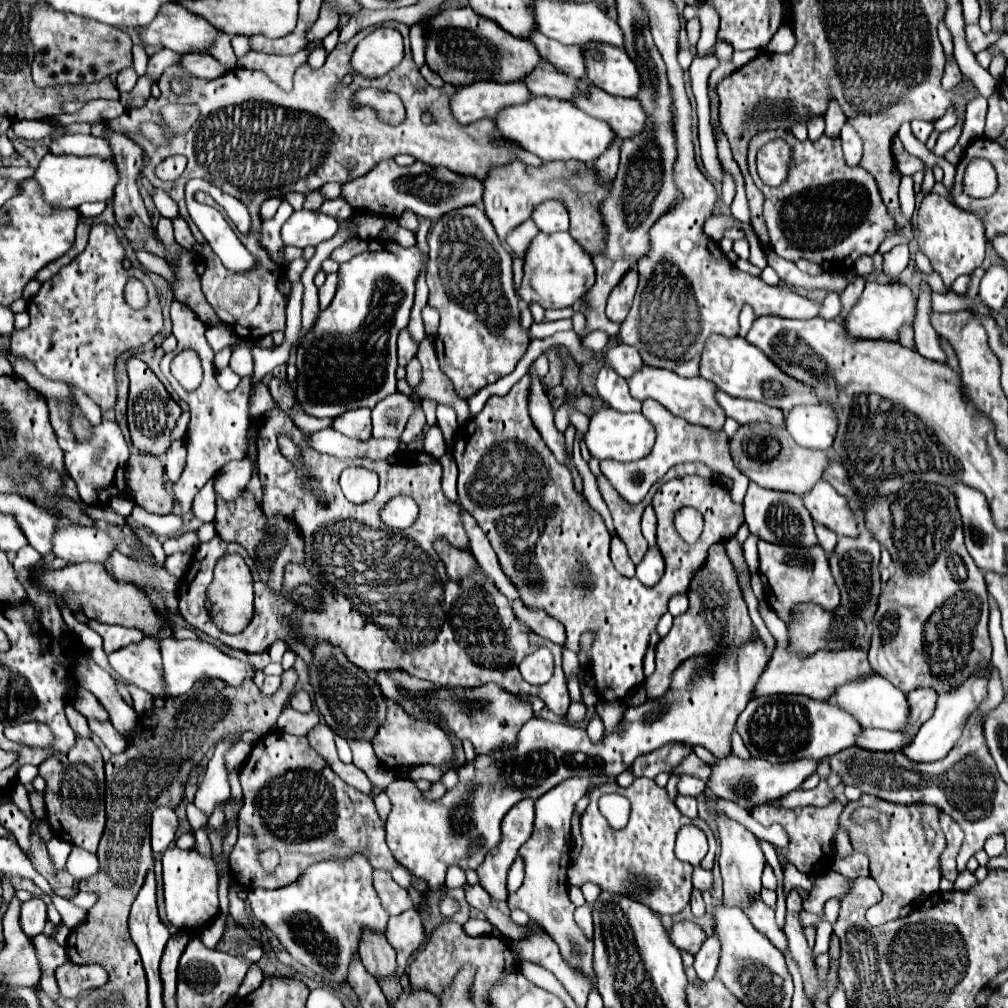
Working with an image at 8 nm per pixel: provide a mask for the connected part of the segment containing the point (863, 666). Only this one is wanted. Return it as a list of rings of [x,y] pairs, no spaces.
[[[766,600],[758,602],[758,610],[770,634],[776,638],[778,648],[774,650],[772,660],[762,672],[756,688],[752,690],[752,696],[758,698],[758,696],[772,696],[772,694],[804,694],[814,700],[826,700],[826,696],[830,696],[830,692],[834,692],[838,684],[846,684],[850,680],[874,674],[874,670],[866,660],[866,652],[862,648],[848,648],[846,652],[816,652],[806,660],[802,660],[800,656],[790,656],[790,652],[786,652],[786,624],[780,620],[780,616]]]

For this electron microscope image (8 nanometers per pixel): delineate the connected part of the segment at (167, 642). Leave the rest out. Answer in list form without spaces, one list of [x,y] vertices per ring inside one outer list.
[[[162,638],[160,640],[160,652],[164,658],[164,690],[166,696],[176,698],[180,694],[186,694],[192,684],[200,678],[220,678],[230,686],[240,686],[244,678],[254,678],[256,668],[252,664],[244,664],[236,658],[226,656],[220,652],[214,644],[206,640],[178,640],[178,638]]]

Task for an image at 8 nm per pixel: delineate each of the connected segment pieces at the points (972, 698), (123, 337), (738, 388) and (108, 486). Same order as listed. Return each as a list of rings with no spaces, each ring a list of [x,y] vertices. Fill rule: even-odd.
[[[990,666],[986,668],[986,676],[984,678],[974,678],[974,680],[966,680],[966,684],[962,684],[962,688],[956,688],[952,692],[940,694],[938,702],[936,702],[936,710],[932,714],[932,718],[928,722],[924,722],[918,730],[918,734],[914,736],[914,740],[902,748],[902,754],[912,760],[912,762],[936,762],[942,760],[952,746],[956,744],[958,736],[962,734],[962,728],[968,720],[968,716],[974,712],[974,708],[986,698],[986,684],[988,684],[988,672]]]
[[[94,224],[86,250],[78,254],[68,266],[64,266],[56,276],[52,276],[48,282],[42,284],[40,292],[28,302],[30,326],[24,330],[14,330],[10,338],[10,350],[16,358],[24,358],[36,364],[36,370],[48,380],[62,380],[70,386],[84,390],[88,398],[92,398],[100,406],[102,412],[114,410],[118,400],[118,386],[114,380],[116,358],[122,352],[130,350],[132,346],[142,346],[150,342],[162,330],[162,310],[158,304],[154,284],[140,268],[130,268],[130,272],[126,272],[122,268],[122,260],[124,260],[124,248],[118,242],[114,230],[108,224]],[[130,278],[138,278],[146,286],[148,290],[146,308],[136,310],[124,300],[124,286]]]
[[[712,334],[706,340],[706,346],[702,352],[700,376],[714,382],[716,388],[720,388],[730,396],[758,400],[780,410],[790,410],[794,404],[818,404],[818,398],[810,392],[810,388],[806,388],[804,384],[798,384],[796,380],[790,380],[790,376],[780,372],[778,366],[764,356],[764,352],[754,348],[740,336],[724,338],[724,336]]]
[[[48,400],[48,406],[50,406],[52,428],[58,436],[60,448],[64,450],[66,470],[74,478],[82,500],[87,504],[107,504],[111,498],[124,495],[126,490],[124,473],[130,453],[118,422],[102,420],[102,424],[94,428],[92,440],[86,444],[78,444],[74,440],[74,436],[70,436],[70,428],[68,428],[70,410],[68,410],[68,406],[58,404],[54,400]]]

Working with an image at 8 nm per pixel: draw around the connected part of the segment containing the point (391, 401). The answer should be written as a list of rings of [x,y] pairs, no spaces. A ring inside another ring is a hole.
[[[396,392],[394,396],[386,396],[372,410],[372,436],[374,438],[400,438],[406,420],[410,418],[414,404],[410,396]]]

